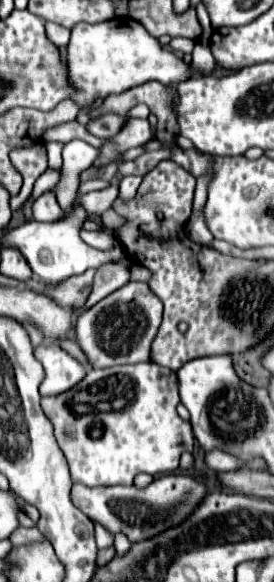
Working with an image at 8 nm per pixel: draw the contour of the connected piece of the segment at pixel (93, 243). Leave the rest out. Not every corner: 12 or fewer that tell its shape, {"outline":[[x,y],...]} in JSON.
{"outline":[[82,231],[82,241],[96,249],[110,249],[112,235]]}

